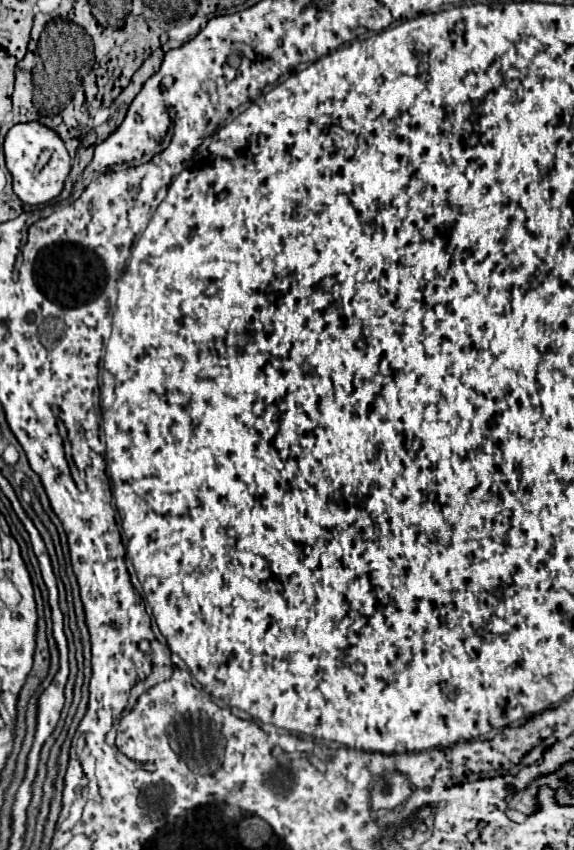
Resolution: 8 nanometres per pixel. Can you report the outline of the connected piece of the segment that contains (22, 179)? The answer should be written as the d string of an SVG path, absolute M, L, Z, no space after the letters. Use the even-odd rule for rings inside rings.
M28 121L22 125L14 125L4 139L4 157L6 167L14 179L14 193L28 205L48 203L64 187L64 179L70 173L70 155L52 129L46 125L38 125L38 121Z

